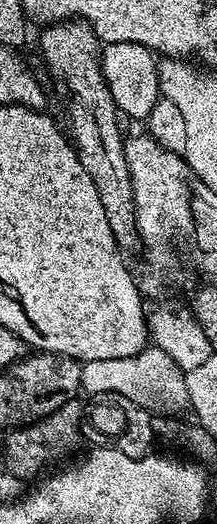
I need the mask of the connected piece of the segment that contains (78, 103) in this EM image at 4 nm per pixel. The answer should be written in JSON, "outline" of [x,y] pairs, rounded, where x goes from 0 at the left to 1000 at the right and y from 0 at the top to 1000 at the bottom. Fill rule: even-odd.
{"outline":[[[300,40],[207,50],[184,67],[184,105],[221,135],[295,164],[313,179],[313,242],[323,271],[350,284],[378,323],[415,330],[433,361],[470,382],[488,422],[507,422],[507,445],[562,475],[594,475],[650,462],[636,397],[618,391],[618,353],[599,323],[581,315],[571,265],[535,237],[544,214],[507,185],[488,147],[461,130],[470,84],[424,50],[382,40]]]}

